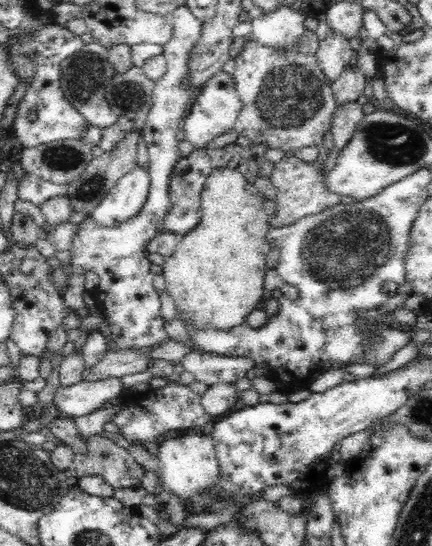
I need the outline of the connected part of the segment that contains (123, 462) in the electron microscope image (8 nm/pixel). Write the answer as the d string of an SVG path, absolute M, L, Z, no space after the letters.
M94 435L88 438L88 451L78 453L67 445L58 444L52 451L49 451L52 463L64 472L67 477L80 479L85 475L94 475L104 478L108 485L114 489L122 487L139 487L145 473L144 467L136 462L136 459L118 443L117 437L102 437Z

